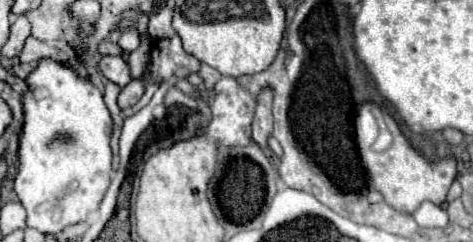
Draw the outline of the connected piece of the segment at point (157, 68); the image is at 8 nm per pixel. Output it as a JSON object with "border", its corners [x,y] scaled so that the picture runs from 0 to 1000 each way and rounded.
{"border":[[[376,145],[359,161],[342,161],[338,178],[326,178],[317,202],[313,293],[330,335],[347,335],[364,310],[397,318],[419,285],[423,285],[423,252],[385,202],[385,169]]]}

